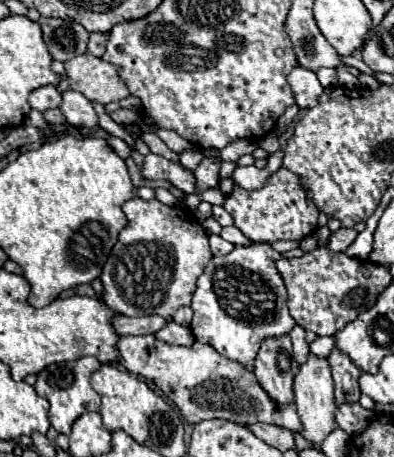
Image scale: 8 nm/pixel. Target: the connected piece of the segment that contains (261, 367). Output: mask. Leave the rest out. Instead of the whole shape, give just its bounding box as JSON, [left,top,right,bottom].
[254,335,294,407]

